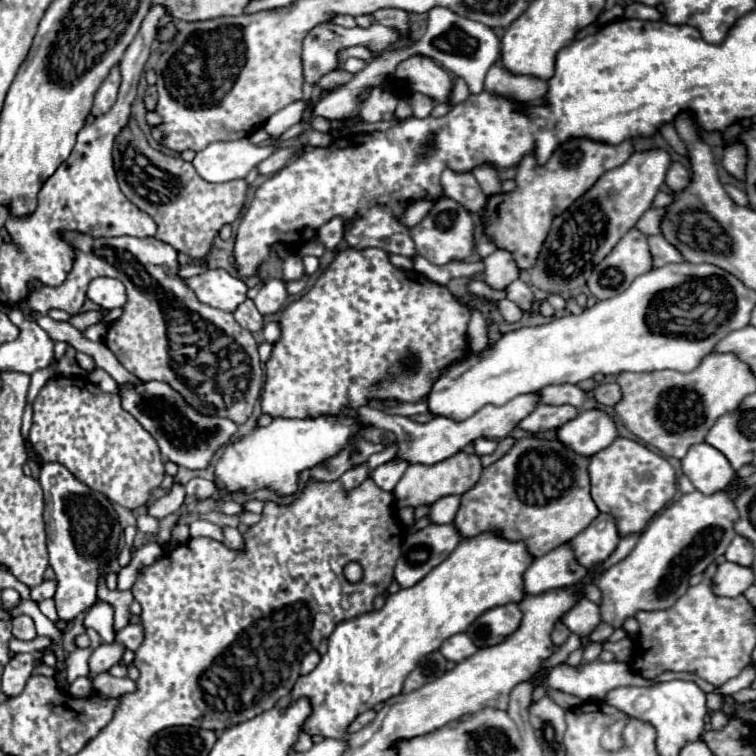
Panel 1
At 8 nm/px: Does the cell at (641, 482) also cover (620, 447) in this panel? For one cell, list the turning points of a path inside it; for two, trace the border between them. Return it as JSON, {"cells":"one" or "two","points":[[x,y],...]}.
{"cells":"one","points":[[621,468]]}

